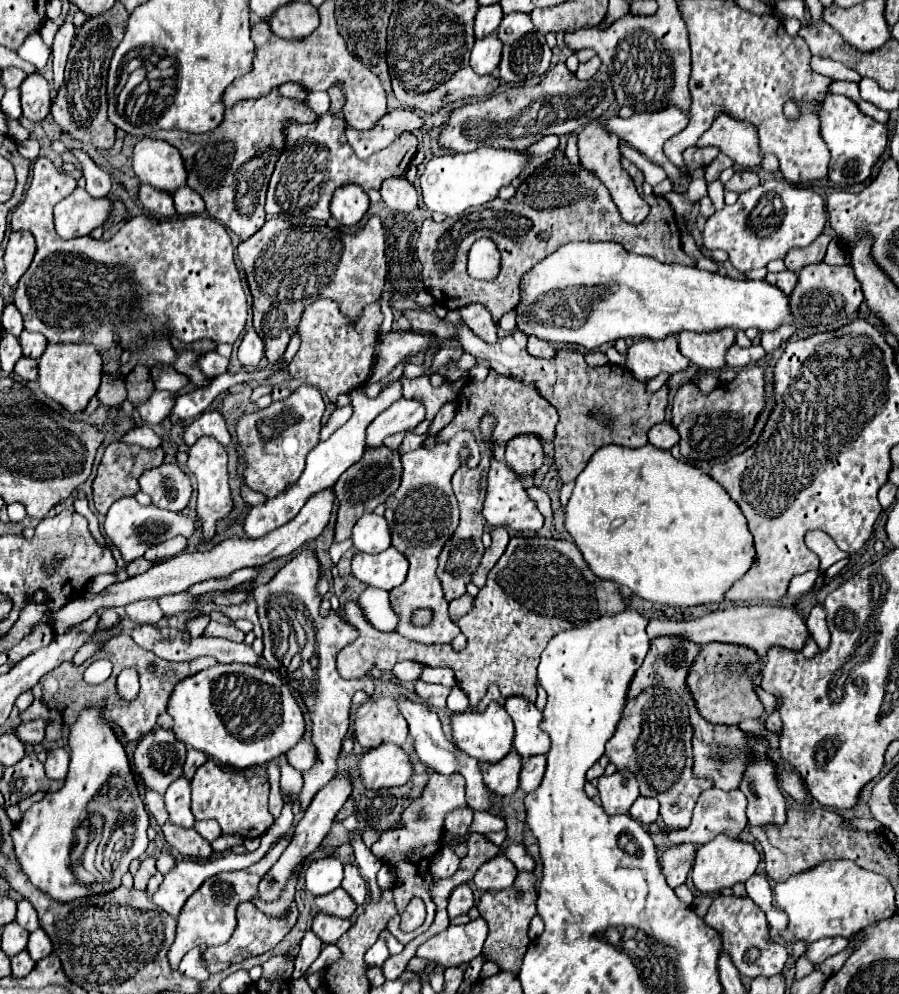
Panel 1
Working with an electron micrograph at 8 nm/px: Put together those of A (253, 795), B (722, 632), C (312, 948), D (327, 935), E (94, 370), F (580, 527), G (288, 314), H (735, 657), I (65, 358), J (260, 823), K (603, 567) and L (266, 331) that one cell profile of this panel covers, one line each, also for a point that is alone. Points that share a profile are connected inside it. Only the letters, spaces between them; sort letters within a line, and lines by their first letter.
A J
B
C
D
E I
F K
G L
H

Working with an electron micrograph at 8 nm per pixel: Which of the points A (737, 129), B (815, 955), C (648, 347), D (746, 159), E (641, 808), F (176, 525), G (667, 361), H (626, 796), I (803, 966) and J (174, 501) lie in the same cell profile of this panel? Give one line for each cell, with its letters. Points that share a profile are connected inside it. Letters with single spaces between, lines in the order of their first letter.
A D
B
C G
E
F
H
I
J

